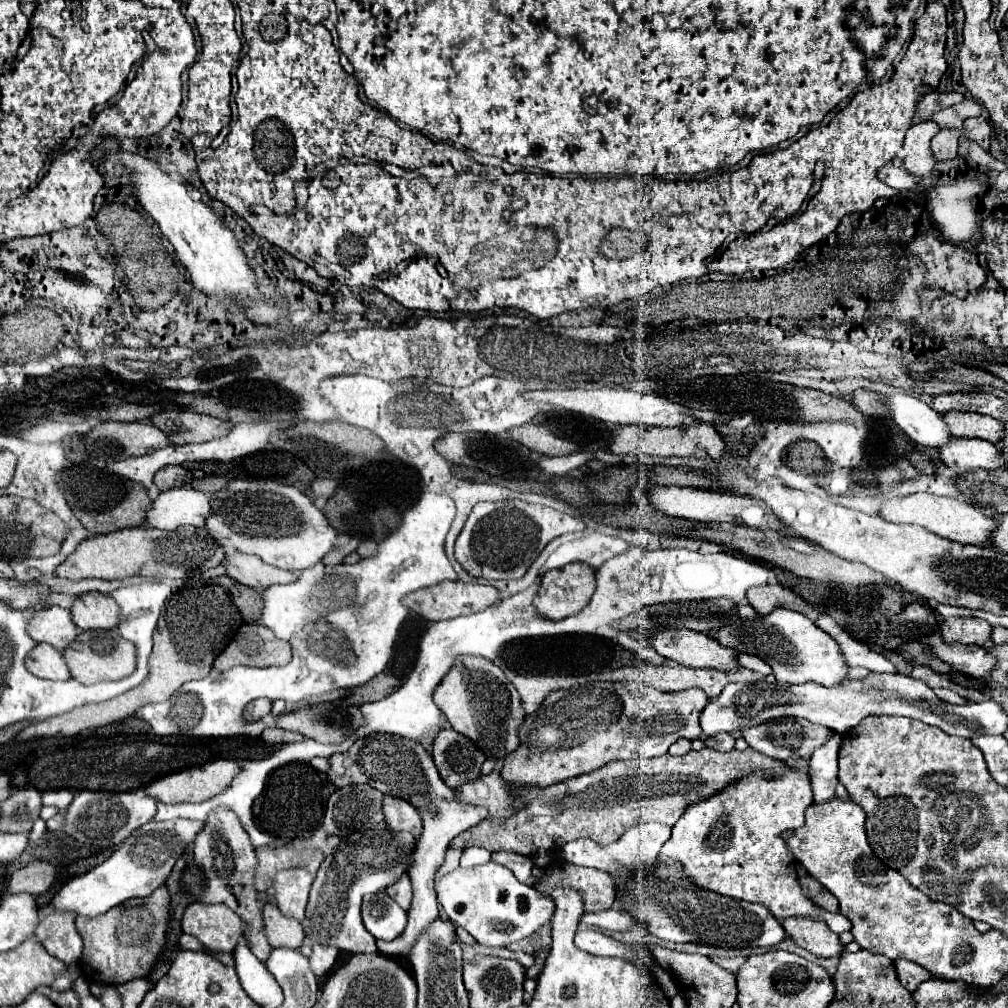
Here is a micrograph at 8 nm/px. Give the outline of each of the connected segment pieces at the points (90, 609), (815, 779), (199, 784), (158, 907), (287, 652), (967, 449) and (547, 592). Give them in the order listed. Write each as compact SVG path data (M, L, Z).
M85 592L75 598L71 606L71 618L81 630L111 630L117 626L119 608L111 596L101 592Z
M831 738L831 742L817 748L809 760L815 802L827 802L835 796L839 744L841 744L841 738Z
M213 760L209 764L159 778L145 788L145 794L163 804L203 802L223 792L237 772L239 766L235 760Z
M159 886L149 898L133 898L97 918L77 916L77 932L83 938L83 962L79 966L85 974L97 974L105 984L123 984L147 976L153 968L161 948L165 946L169 922L169 892Z
M243 624L235 638L227 644L227 648L215 658L213 666L217 670L229 670L237 664L243 664L243 666L283 666L287 664L291 658L291 646L279 638L275 638L273 630L261 626L261 624Z
M949 438L947 446L941 446L939 454L955 474L975 468L995 470L1005 466L997 446L979 438Z
M571 562L541 576L535 608L541 616L559 620L577 614L593 596L595 568L583 562Z

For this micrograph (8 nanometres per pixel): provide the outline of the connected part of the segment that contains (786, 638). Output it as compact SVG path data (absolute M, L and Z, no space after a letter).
M777 608L771 614L755 616L753 620L735 618L733 622L725 622L719 630L711 632L711 636L725 648L735 650L737 654L747 652L763 658L771 668L781 684L803 684L803 682L817 682L823 686L835 686L847 680L847 664L845 658L833 638L817 628L807 616Z

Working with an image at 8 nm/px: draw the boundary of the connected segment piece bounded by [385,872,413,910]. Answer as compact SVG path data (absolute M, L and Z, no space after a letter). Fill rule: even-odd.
M407 872L393 884L393 886L387 886L385 892L403 908L403 910L409 910L411 906L411 882L409 882L409 876Z

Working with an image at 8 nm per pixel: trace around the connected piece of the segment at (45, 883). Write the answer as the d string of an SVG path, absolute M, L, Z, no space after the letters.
M35 860L21 870L13 872L9 880L9 892L31 892L31 894L43 894L51 888L53 880L57 876L57 868L49 862Z

